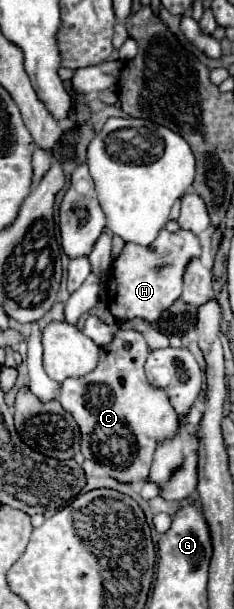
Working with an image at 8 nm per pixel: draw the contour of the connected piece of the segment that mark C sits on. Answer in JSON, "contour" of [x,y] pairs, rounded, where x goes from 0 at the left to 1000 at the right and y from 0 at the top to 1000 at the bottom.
{"contour":[[[504,542],[487,558],[462,568],[427,571],[427,591],[393,611],[342,621],[282,621],[265,627],[256,663],[333,693],[333,703],[350,713],[359,752],[470,765],[462,778],[504,791],[624,791],[667,732],[684,732],[684,726],[718,719],[744,719],[769,709],[769,686],[752,673],[735,673],[735,663],[718,660],[718,647],[701,647],[701,640],[658,637],[632,627],[632,617],[615,611],[632,578],[641,571],[615,562],[615,552],[598,545]]]}

